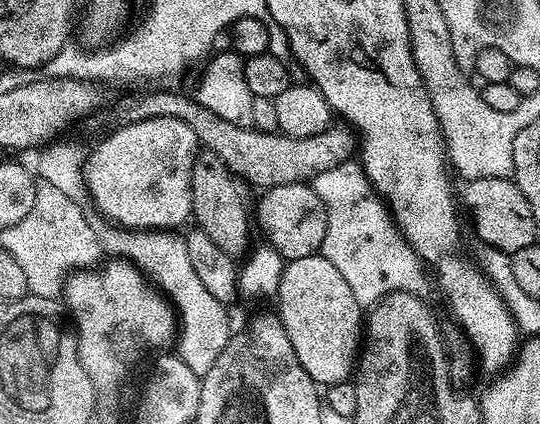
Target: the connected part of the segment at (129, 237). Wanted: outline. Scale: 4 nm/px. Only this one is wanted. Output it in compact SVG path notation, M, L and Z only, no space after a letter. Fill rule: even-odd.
M120 226L107 228L106 232L103 232L104 251L113 252L109 254L116 254L136 264L164 293L175 309L179 321L179 331L175 337L176 355L180 356L183 362L187 362L187 366L191 366L196 376L205 376L207 370L215 366L215 358L223 354L229 341L230 309L203 287L199 274L195 274L195 266L191 266L191 258L187 258L185 236L173 230L126 230Z

